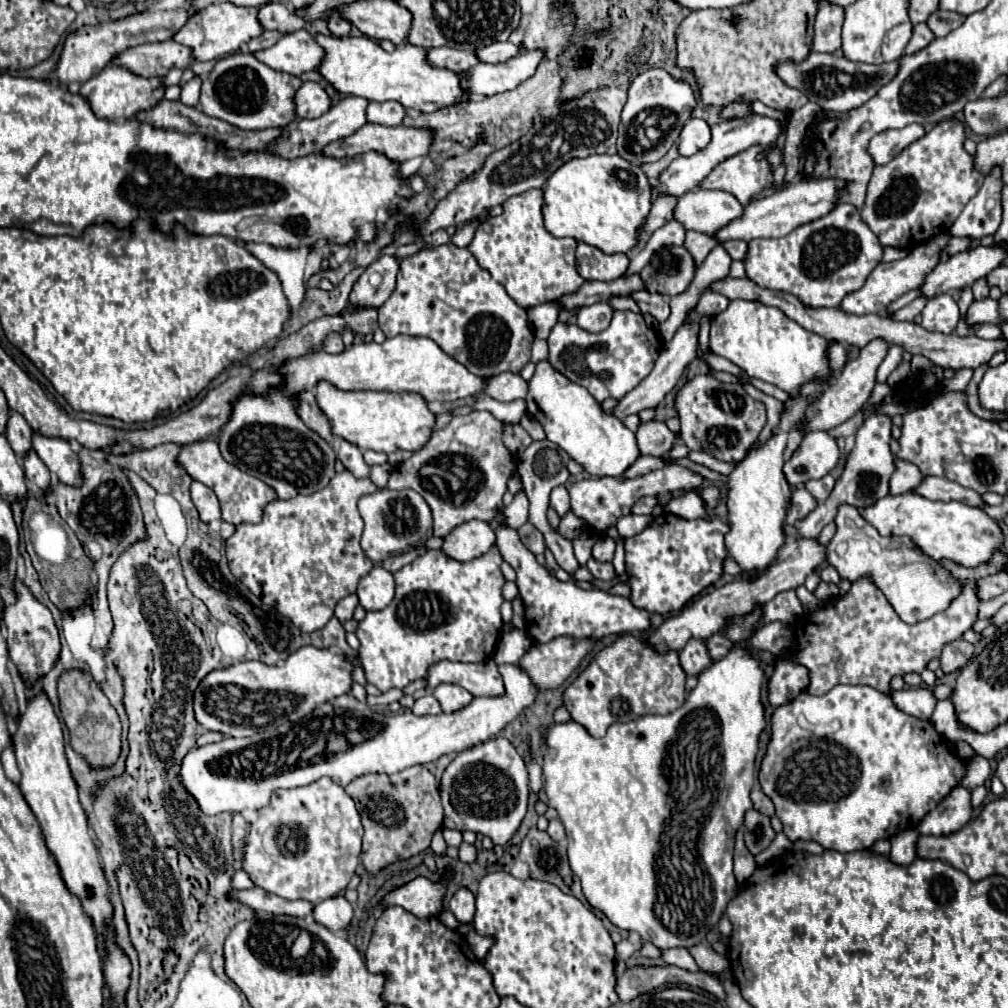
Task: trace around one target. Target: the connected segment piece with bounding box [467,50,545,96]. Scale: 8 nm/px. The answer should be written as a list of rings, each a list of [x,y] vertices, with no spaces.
[[[529,50],[517,54],[507,62],[479,64],[467,70],[467,74],[471,74],[471,78],[467,78],[467,90],[471,90],[471,94],[475,96],[493,96],[499,92],[513,90],[537,72],[537,66],[543,56],[545,50]]]

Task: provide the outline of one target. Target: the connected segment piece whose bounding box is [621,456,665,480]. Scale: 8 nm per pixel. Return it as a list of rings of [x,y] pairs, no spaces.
[[[639,456],[625,472],[623,472],[623,476],[621,478],[637,478],[637,476],[643,476],[643,474],[647,474],[647,472],[651,472],[651,470],[657,470],[657,468],[663,468],[665,466],[665,462],[661,460],[661,458],[653,458],[653,456]]]

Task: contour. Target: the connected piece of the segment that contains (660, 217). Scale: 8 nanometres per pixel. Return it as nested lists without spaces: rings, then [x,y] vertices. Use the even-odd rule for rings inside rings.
[[[663,194],[657,200],[653,200],[653,208],[651,208],[651,214],[647,220],[647,238],[643,238],[643,246],[647,244],[653,230],[657,230],[663,224],[667,224],[669,220],[673,220],[675,206],[677,206],[677,196],[671,196],[671,194]]]

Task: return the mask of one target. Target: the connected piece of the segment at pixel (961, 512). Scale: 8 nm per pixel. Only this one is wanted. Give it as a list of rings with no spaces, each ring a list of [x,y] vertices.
[[[915,492],[901,496],[887,496],[883,502],[875,502],[867,510],[861,510],[863,518],[871,522],[883,536],[911,536],[927,556],[941,560],[947,558],[965,568],[977,568],[989,564],[995,552],[1003,552],[1005,534],[1001,526],[985,514],[981,508],[971,508],[963,502],[933,502]]]

